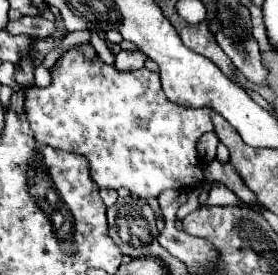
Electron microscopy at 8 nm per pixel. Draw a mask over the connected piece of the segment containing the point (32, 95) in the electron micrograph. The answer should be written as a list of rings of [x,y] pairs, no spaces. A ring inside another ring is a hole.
[[[71,49],[67,51],[51,69],[51,85],[49,87],[33,87],[27,91],[27,97],[25,97],[25,111],[27,111],[27,119],[31,123],[31,131],[33,131],[33,137],[37,141],[41,141],[43,145],[49,145],[49,147],[55,147],[55,149],[61,149],[61,151],[67,151],[67,153],[77,153],[77,155],[83,155],[87,161],[89,161],[89,171],[91,171],[91,179],[99,185],[99,187],[113,187],[113,189],[119,189],[119,187],[125,187],[129,189],[131,193],[143,197],[143,199],[149,199],[149,197],[157,197],[161,191],[165,189],[193,189],[197,187],[199,183],[203,183],[203,165],[197,157],[197,141],[203,133],[207,131],[213,131],[213,123],[211,123],[211,111],[207,107],[203,109],[185,109],[181,105],[175,105],[171,103],[163,89],[161,89],[161,83],[159,83],[159,73],[151,73],[149,69],[139,69],[139,71],[119,71],[111,65],[105,65],[101,59],[85,59],[77,49]]]

